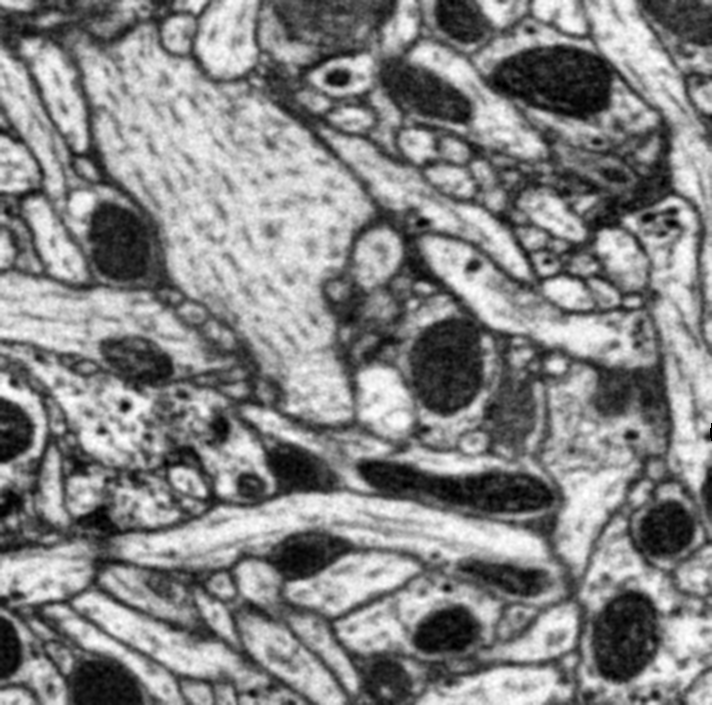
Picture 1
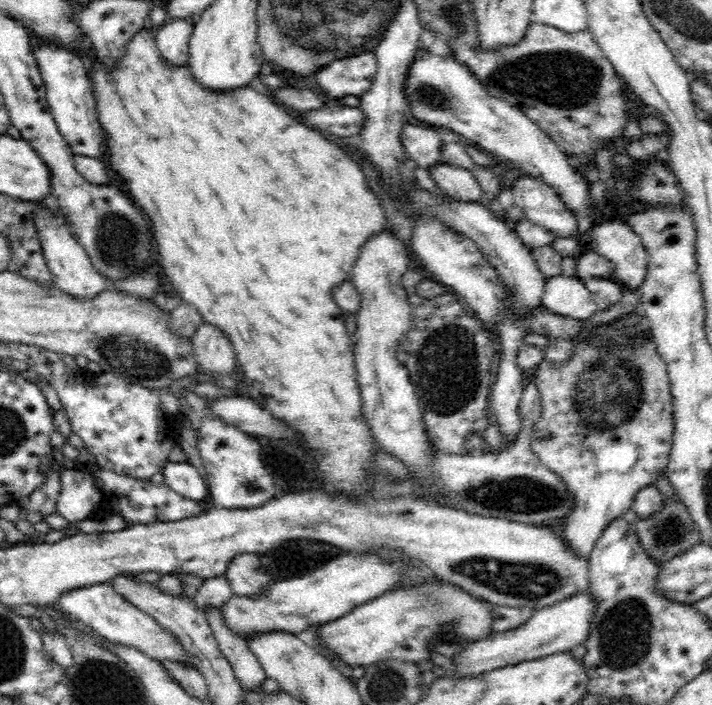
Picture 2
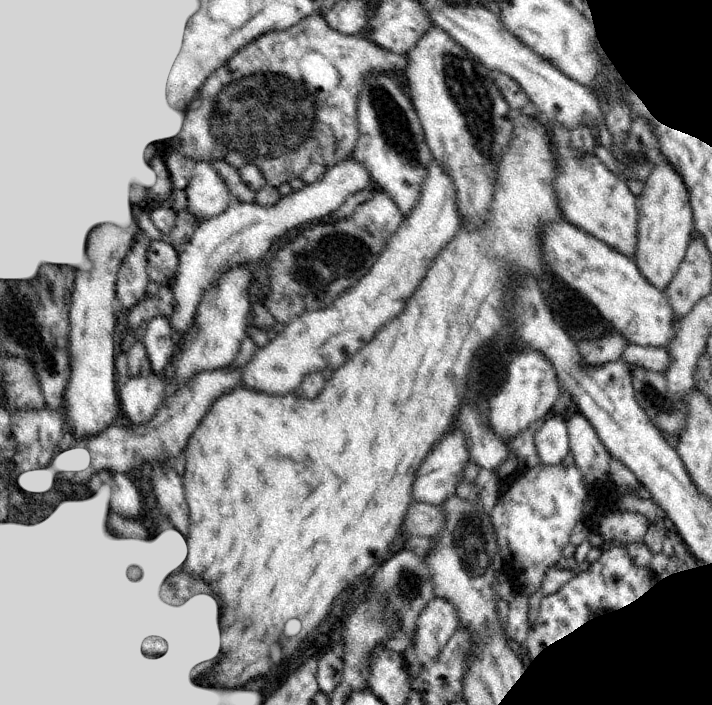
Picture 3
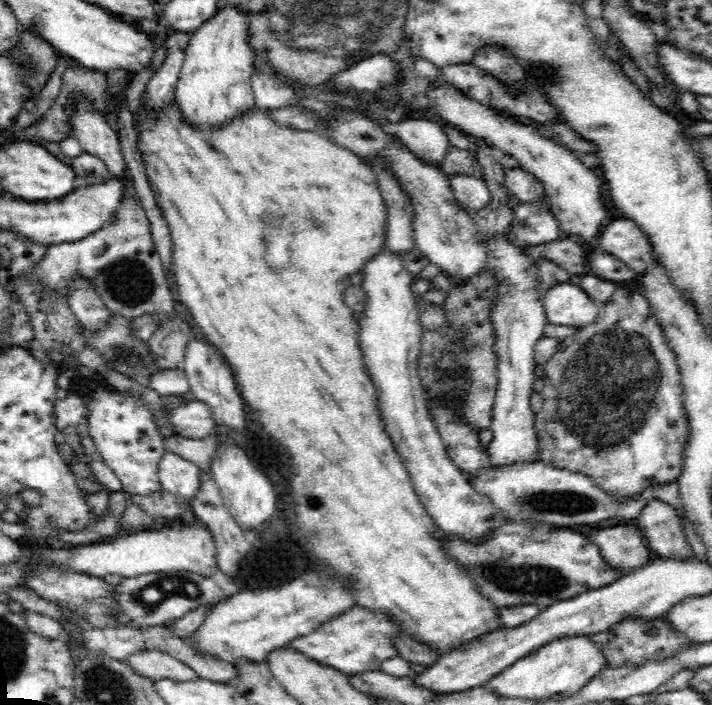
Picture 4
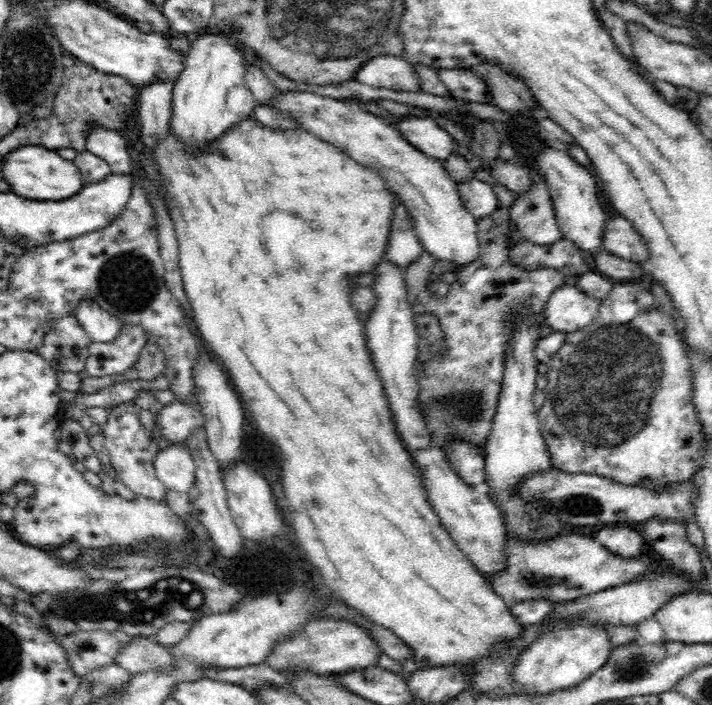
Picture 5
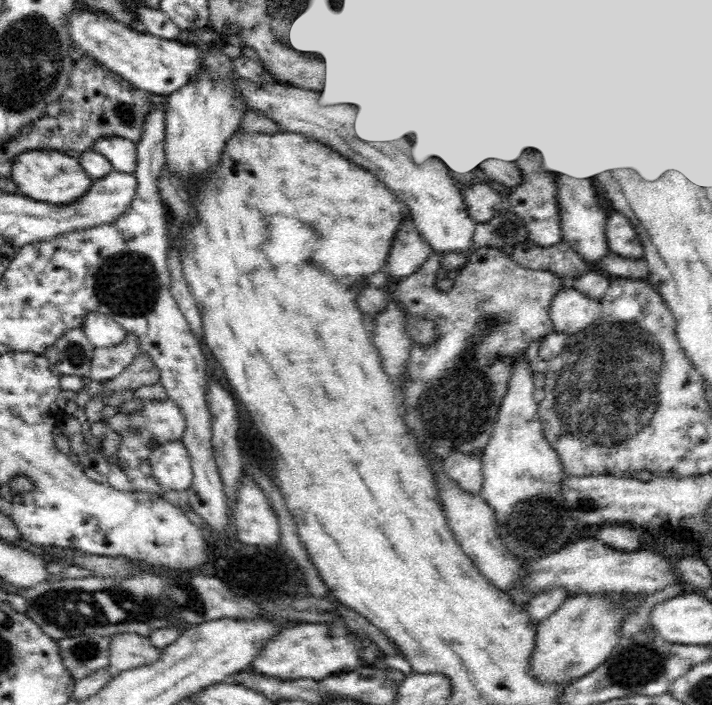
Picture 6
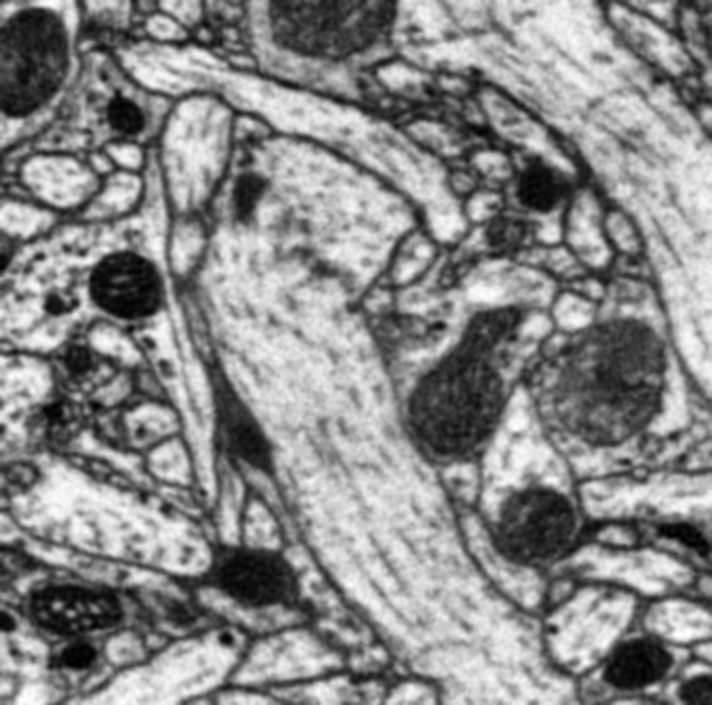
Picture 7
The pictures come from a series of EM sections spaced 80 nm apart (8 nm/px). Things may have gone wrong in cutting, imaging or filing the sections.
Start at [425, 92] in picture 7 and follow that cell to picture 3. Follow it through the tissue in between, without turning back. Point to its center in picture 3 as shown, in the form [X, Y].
[118, 490]

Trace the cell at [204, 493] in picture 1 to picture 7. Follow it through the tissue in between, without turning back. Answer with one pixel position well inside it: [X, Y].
[169, 462]

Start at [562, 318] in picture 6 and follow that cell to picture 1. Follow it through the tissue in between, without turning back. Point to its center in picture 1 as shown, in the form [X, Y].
[571, 294]

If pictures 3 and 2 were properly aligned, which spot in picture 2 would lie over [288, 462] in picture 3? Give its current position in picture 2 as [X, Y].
[295, 239]

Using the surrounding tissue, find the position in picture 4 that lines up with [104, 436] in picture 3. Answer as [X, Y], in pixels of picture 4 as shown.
[409, 92]

